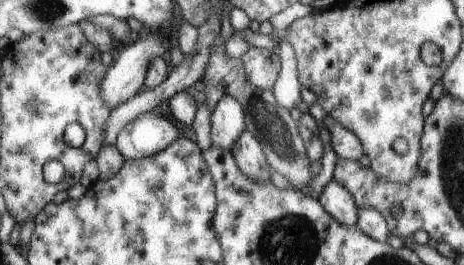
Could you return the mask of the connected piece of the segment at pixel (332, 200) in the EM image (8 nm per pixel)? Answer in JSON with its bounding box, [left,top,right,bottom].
[318,179,360,225]

